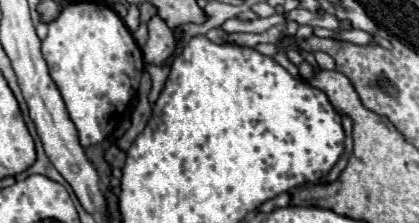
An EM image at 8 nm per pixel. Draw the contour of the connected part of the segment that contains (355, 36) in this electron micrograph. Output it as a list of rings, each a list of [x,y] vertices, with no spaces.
[[[314,28],[314,34],[316,36],[324,36],[324,38],[342,38],[346,42],[352,42],[352,44],[376,44],[374,42],[374,36],[364,32],[364,30],[346,30],[346,32],[330,32],[330,30],[324,30],[324,28]]]

